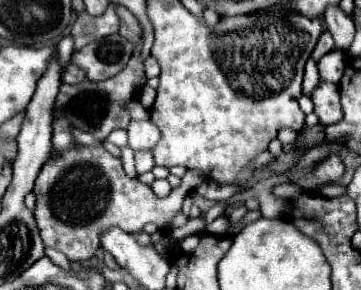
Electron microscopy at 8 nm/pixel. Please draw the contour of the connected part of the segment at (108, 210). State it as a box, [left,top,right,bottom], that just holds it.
[33,147,205,261]

